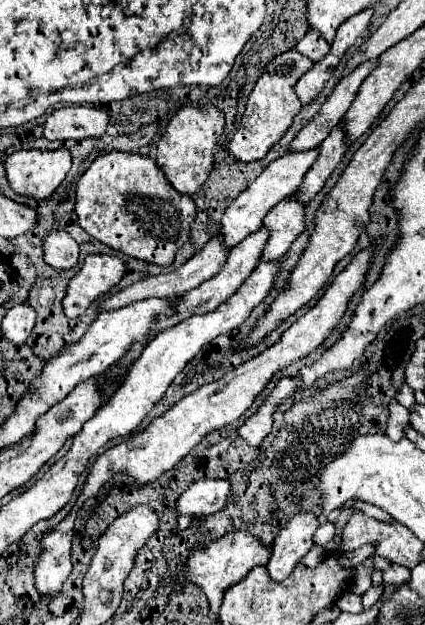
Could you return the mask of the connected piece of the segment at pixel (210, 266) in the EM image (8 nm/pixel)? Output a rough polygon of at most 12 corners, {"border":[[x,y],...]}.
{"border":[[213,237],[177,271],[145,277],[101,309],[183,295],[221,271],[231,247]]}

